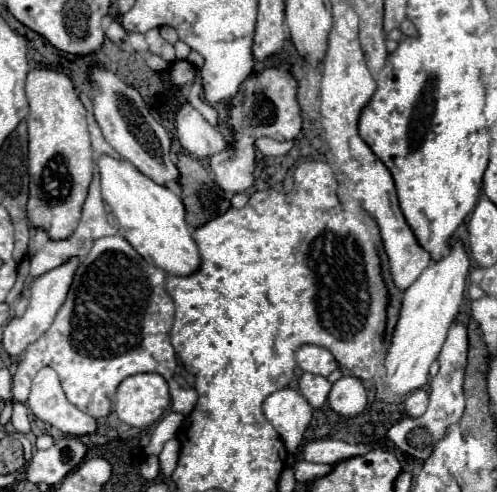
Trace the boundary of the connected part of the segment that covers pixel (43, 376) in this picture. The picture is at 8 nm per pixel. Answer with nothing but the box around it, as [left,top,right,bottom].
[26,368,98,436]

